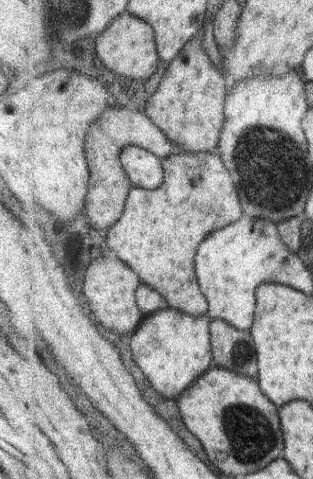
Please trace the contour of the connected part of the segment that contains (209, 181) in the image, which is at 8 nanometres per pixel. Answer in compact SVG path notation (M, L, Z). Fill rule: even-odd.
M213 151L184 152L164 157L167 167L167 181L157 189L136 187L128 199L128 214L108 230L110 244L118 250L120 258L130 262L130 266L140 274L148 286L156 287L168 297L172 307L178 307L190 314L205 315L210 312L210 298L203 292L200 276L196 272L196 254L200 244L212 236L214 230L226 228L242 220L245 216L244 203L240 195L239 182L236 182L232 169L224 162L222 154Z

